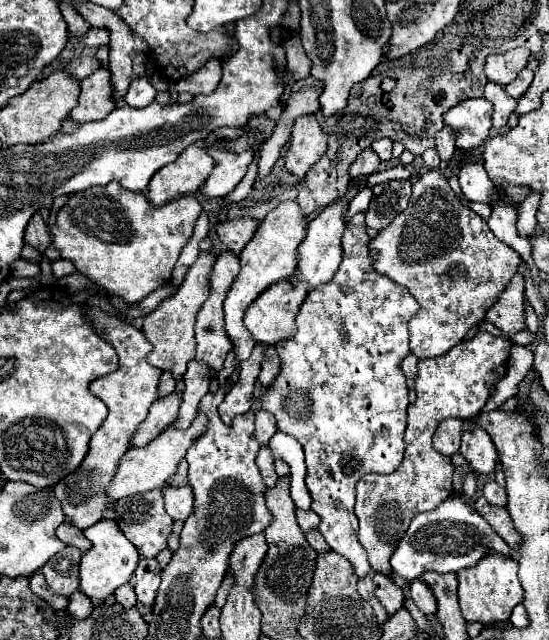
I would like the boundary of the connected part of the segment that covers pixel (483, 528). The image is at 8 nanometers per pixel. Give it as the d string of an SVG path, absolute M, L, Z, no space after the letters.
M453 495L447 501L443 501L435 511L419 513L407 533L397 543L389 563L391 573L405 579L415 581L425 571L437 571L437 573L457 573L459 569L475 565L481 557L485 557L491 549L503 555L511 555L511 549L493 533L491 525L461 497Z

